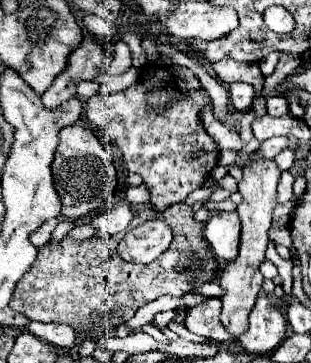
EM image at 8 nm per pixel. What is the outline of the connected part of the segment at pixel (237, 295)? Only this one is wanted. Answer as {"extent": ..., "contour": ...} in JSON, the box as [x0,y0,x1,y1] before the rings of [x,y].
{"extent":[219,152,281,340],"contour":[[[255,152],[255,158],[243,168],[243,178],[239,182],[239,192],[243,196],[243,202],[237,206],[237,214],[241,220],[241,244],[239,244],[239,256],[229,262],[221,272],[219,286],[225,290],[221,296],[223,312],[221,322],[225,328],[233,334],[233,340],[247,328],[247,316],[261,292],[263,276],[259,272],[259,264],[265,260],[265,248],[269,240],[269,228],[271,228],[271,214],[277,204],[277,182],[279,182],[281,170],[277,164],[269,158],[263,158],[259,152]]]}

